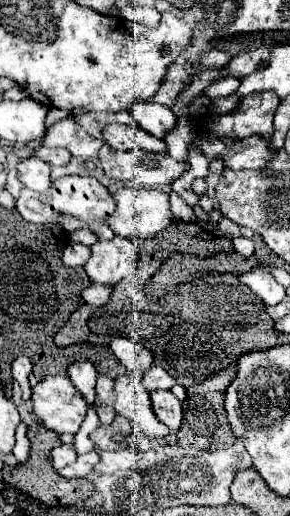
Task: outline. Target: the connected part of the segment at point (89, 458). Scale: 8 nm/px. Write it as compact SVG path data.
M98 452L82 454L82 456L76 458L74 464L70 464L70 466L58 470L58 474L64 476L64 478L84 478L84 476L88 476L88 474L92 472L92 468L98 464L98 460L100 460Z

